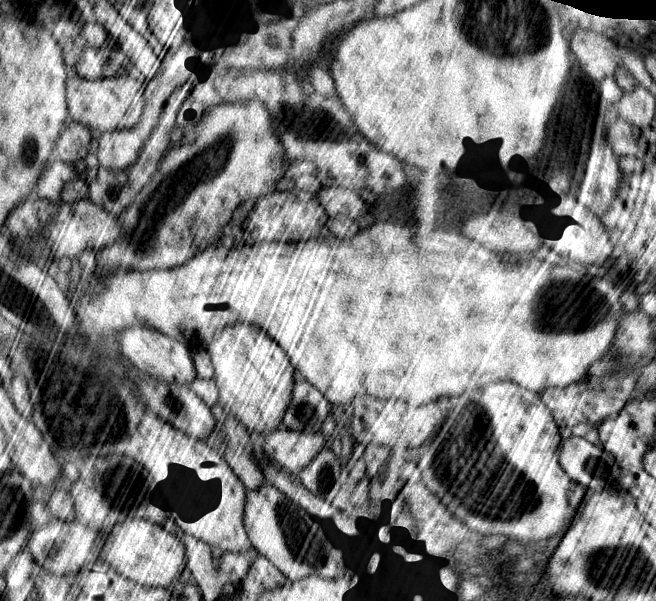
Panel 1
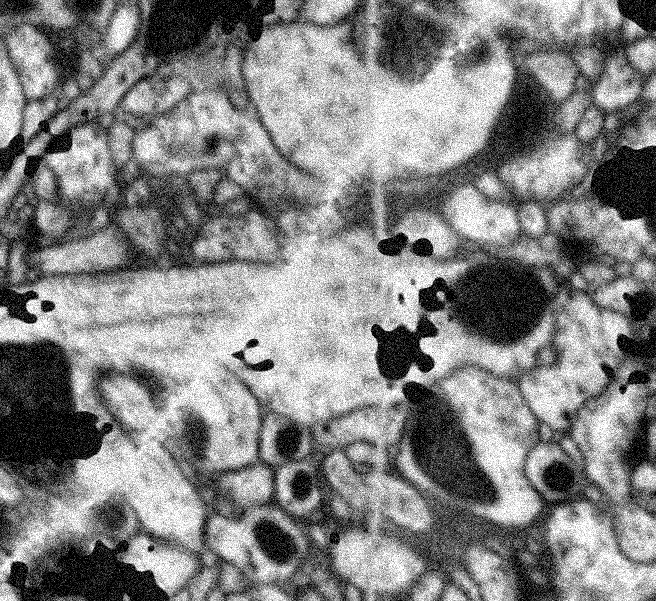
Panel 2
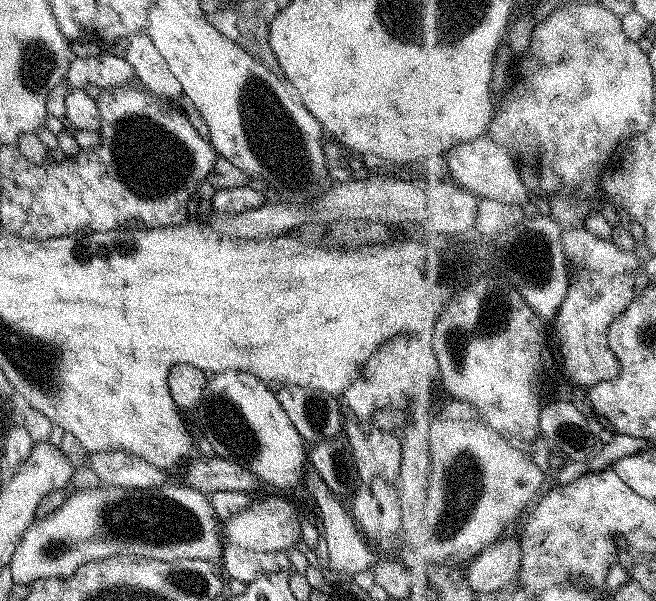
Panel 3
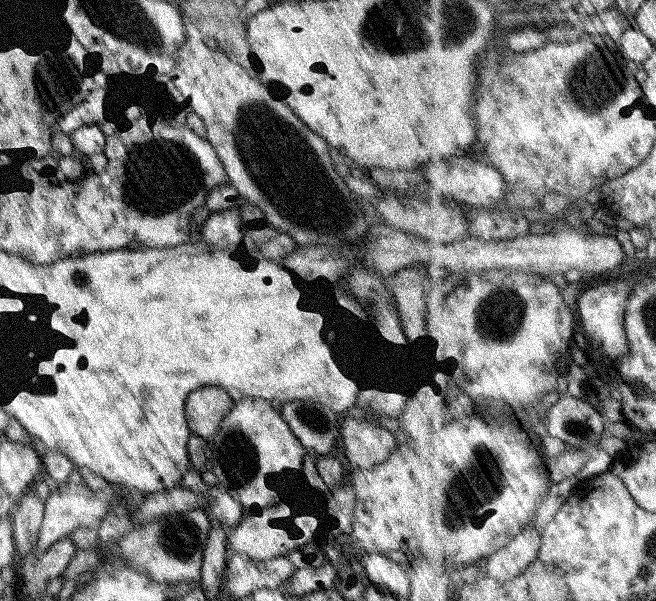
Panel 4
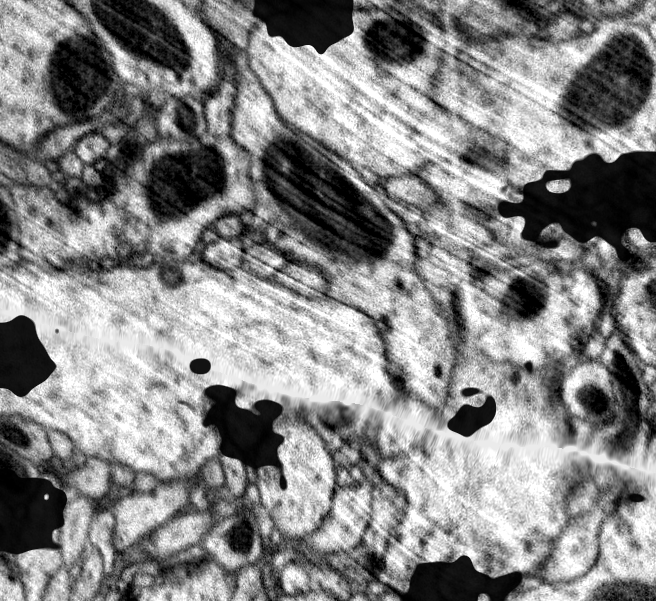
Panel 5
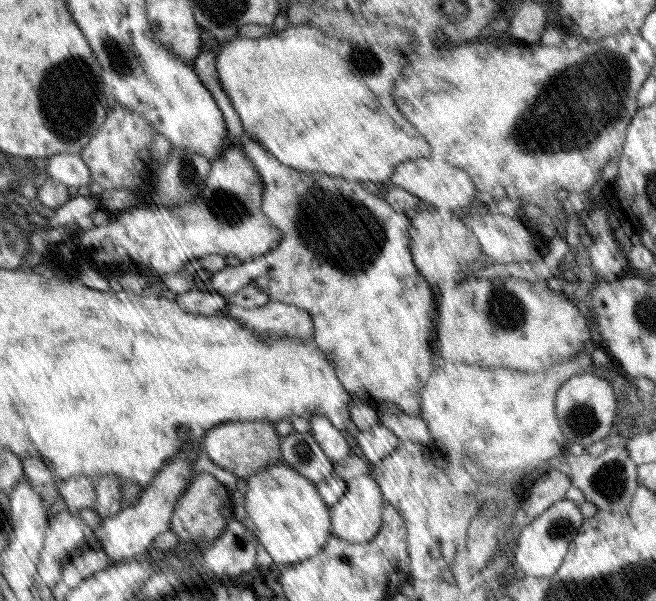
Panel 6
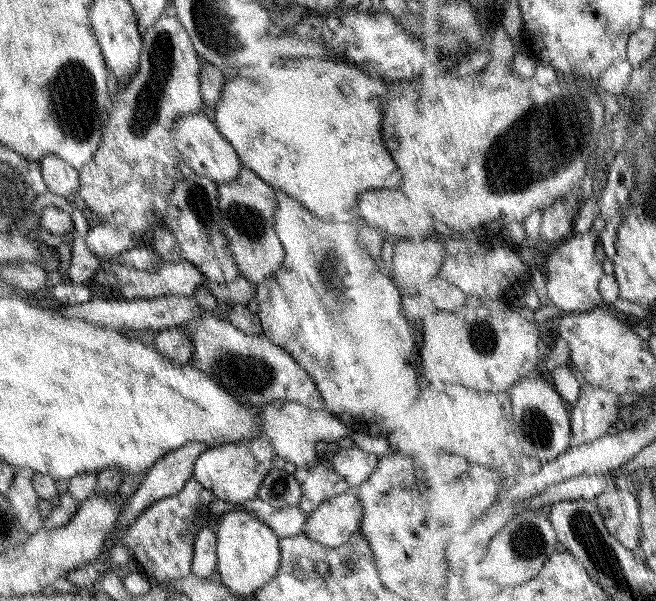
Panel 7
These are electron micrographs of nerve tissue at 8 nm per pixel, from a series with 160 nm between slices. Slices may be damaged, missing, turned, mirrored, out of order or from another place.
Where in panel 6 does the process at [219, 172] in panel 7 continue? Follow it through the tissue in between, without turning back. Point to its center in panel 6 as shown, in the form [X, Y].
[113, 10]

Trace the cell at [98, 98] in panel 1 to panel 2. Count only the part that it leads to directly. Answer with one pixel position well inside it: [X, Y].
[87, 178]

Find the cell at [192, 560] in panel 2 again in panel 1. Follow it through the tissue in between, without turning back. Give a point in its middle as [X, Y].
[148, 555]

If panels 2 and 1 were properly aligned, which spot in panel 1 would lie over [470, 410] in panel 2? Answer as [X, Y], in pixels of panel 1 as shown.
[493, 407]

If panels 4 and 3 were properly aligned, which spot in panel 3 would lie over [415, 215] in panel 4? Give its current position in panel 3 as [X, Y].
[415, 202]

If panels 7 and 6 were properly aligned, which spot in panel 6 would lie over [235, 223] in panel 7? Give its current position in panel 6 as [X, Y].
[243, 219]

